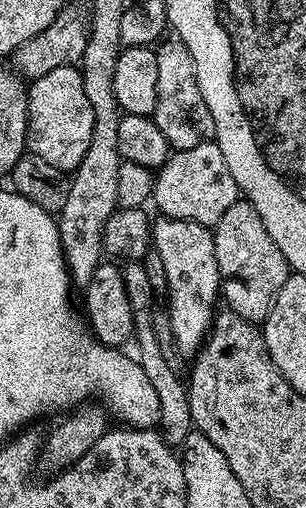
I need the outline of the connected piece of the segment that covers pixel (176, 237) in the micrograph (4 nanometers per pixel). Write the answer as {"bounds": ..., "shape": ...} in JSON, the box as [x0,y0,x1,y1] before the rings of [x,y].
{"bounds":[151,215,221,358],"shape":[[[160,215],[158,219],[152,223],[151,239],[153,249],[161,254],[162,265],[165,266],[165,296],[168,304],[165,311],[180,357],[191,358],[202,348],[203,341],[211,330],[213,313],[217,308],[215,299],[218,301],[221,296],[215,237],[212,229],[205,224],[164,215]]]}

